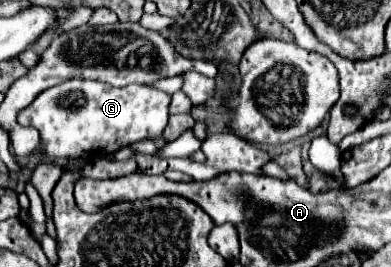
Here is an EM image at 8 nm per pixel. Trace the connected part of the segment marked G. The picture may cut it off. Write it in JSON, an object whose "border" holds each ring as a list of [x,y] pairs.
{"border":[[[68,80],[58,86],[52,86],[38,94],[30,106],[18,112],[18,124],[20,126],[34,126],[40,132],[40,148],[26,158],[16,156],[16,162],[20,166],[26,166],[34,170],[44,158],[74,158],[74,160],[96,160],[100,156],[108,156],[124,146],[130,146],[140,140],[154,140],[168,124],[168,104],[170,96],[166,92],[154,90],[150,86],[138,86],[130,84],[124,88],[106,86],[104,82],[94,80]]]}

